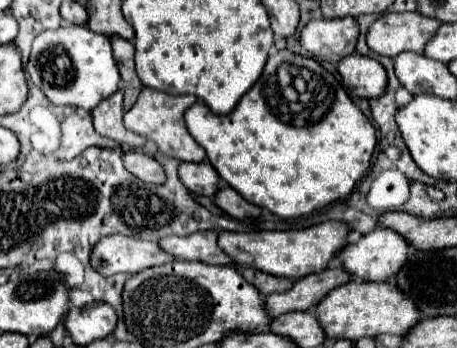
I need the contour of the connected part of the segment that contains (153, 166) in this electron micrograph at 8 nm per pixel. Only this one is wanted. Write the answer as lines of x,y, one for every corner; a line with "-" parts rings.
139,150
137,152
127,152
123,160
125,160
129,172
135,174
135,176
139,176
139,180
143,180
143,182
163,184
167,180
163,166
155,158
147,156
147,154
139,152

